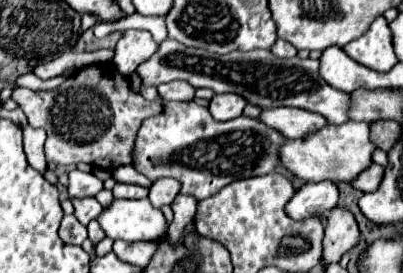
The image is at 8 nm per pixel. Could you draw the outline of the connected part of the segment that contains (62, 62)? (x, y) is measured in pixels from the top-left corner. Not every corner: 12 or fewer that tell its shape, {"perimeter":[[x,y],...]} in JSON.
{"perimeter":[[71,51],[49,63],[39,63],[33,73],[39,79],[61,75],[71,65]]}

